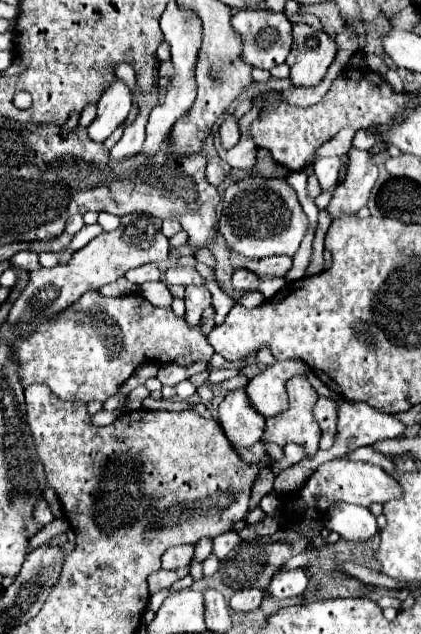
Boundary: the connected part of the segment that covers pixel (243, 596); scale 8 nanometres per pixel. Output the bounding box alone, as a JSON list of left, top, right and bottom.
[229,589,267,613]

